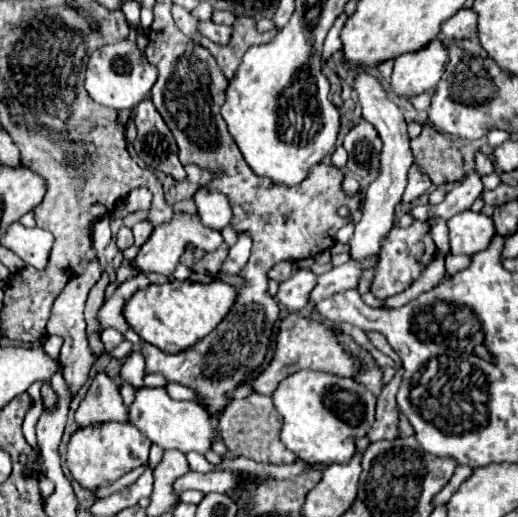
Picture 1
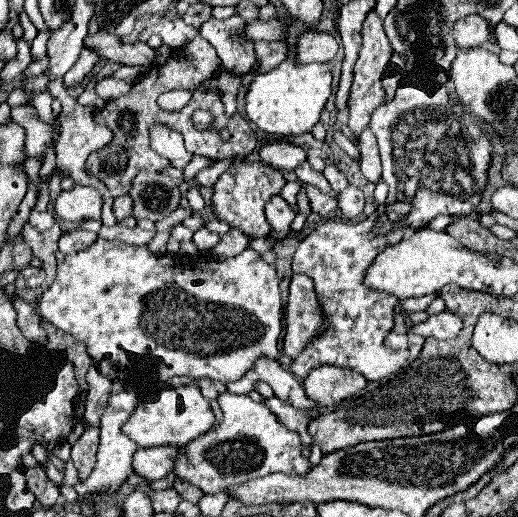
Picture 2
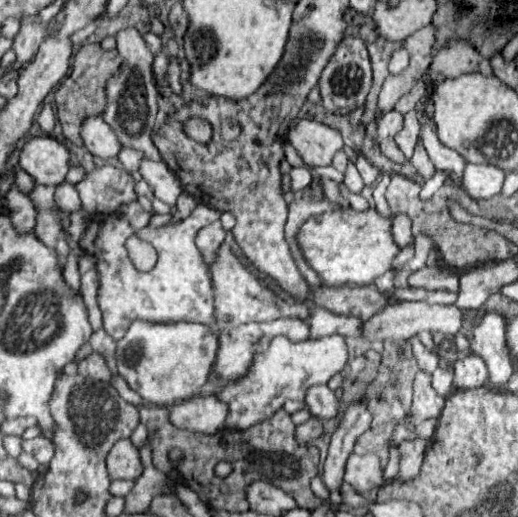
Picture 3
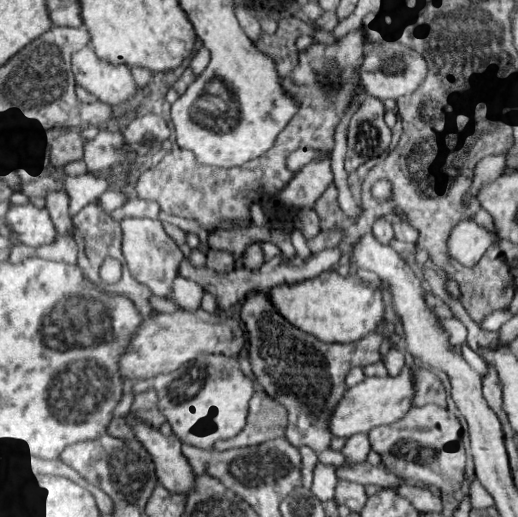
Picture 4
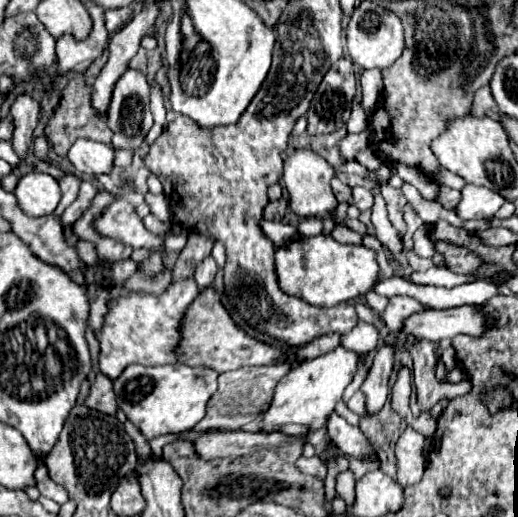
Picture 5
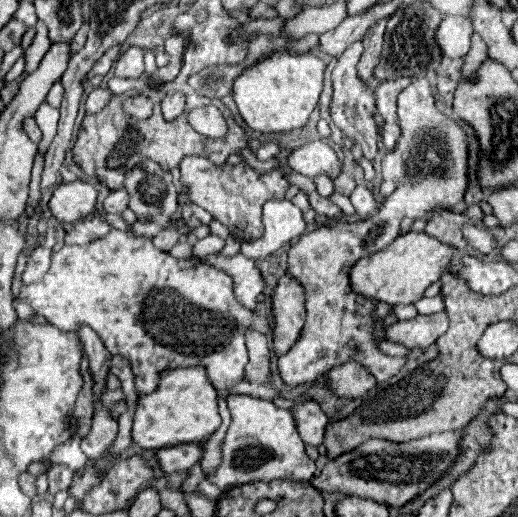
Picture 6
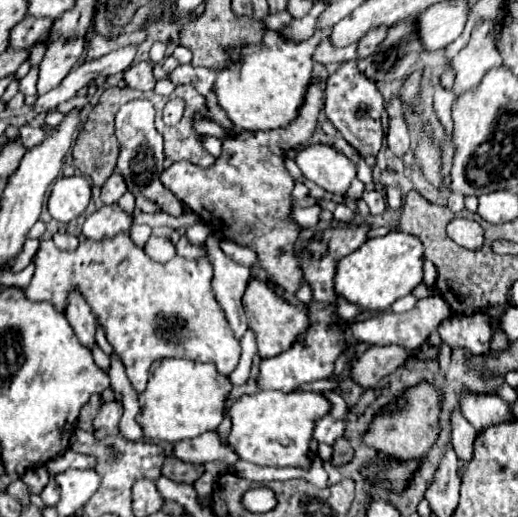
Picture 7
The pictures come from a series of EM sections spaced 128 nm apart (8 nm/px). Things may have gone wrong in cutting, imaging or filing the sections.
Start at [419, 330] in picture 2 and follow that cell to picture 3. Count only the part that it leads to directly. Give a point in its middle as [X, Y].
[242, 177]

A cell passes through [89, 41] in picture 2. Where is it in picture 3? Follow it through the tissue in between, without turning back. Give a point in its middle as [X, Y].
[132, 98]

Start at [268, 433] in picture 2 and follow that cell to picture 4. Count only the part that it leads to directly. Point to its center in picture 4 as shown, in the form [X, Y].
[380, 401]

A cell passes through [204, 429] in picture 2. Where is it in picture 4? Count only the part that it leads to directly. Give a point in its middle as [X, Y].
[207, 398]

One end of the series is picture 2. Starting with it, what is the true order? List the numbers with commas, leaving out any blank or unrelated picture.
2, 6, 7, 3, 5, 1, 4

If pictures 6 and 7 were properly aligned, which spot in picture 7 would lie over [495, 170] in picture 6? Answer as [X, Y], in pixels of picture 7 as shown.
[489, 166]

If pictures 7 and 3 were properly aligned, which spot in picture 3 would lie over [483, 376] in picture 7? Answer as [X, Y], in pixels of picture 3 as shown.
[459, 349]

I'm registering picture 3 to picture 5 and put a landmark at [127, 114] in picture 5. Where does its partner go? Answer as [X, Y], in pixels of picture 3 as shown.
[131, 85]

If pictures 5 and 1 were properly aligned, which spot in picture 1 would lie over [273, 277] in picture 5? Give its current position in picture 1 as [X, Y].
[219, 310]

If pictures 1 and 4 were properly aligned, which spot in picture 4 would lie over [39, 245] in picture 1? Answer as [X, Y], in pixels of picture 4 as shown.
[480, 235]

